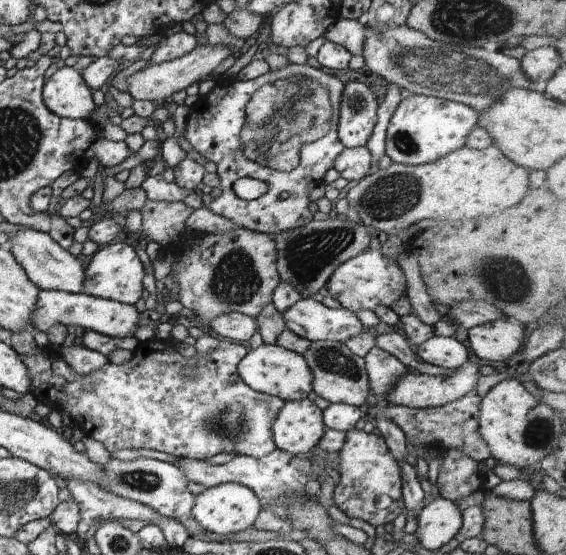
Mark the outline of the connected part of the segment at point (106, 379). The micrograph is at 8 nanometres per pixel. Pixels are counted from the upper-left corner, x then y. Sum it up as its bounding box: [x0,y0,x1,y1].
[20,337,285,460]

